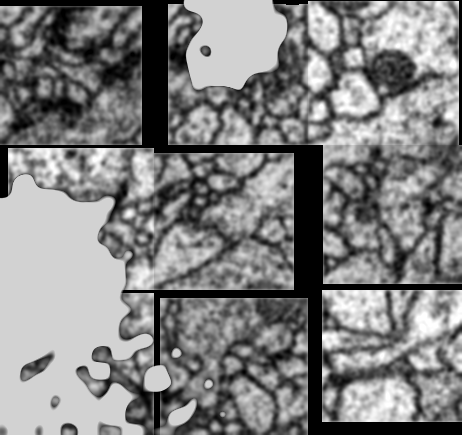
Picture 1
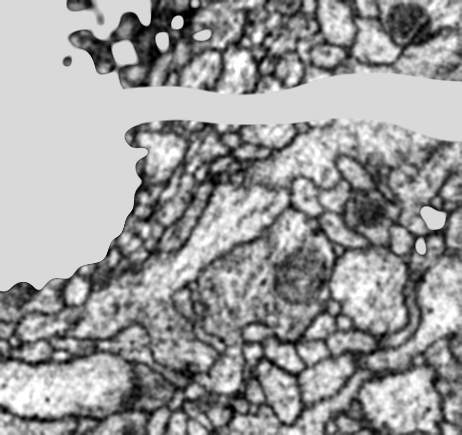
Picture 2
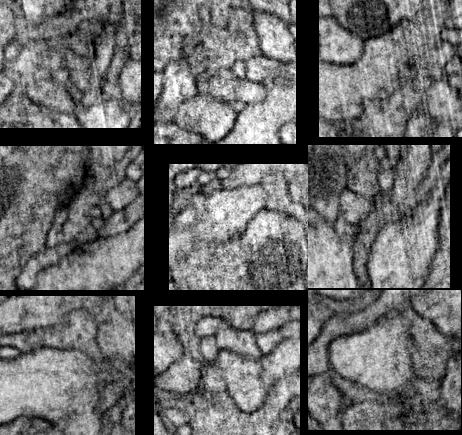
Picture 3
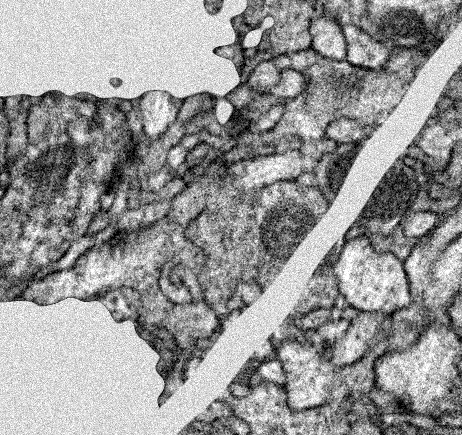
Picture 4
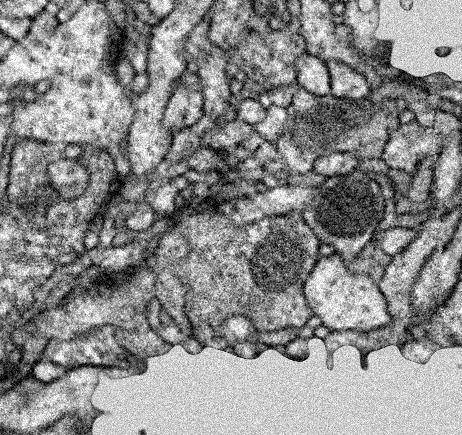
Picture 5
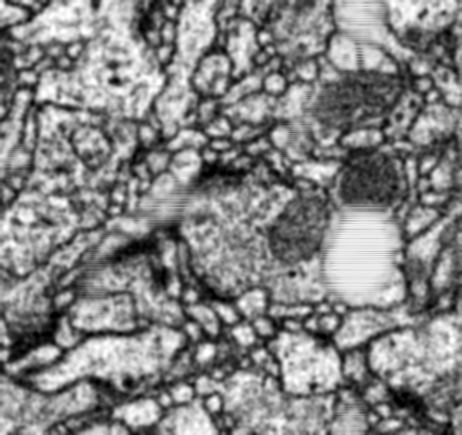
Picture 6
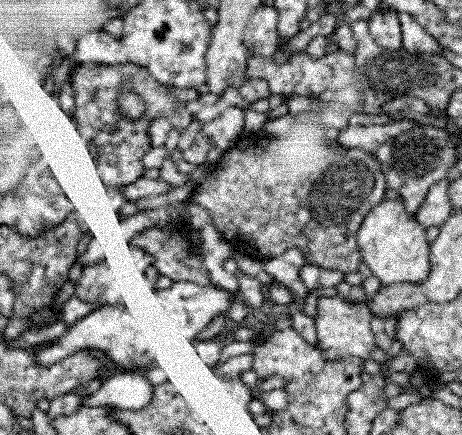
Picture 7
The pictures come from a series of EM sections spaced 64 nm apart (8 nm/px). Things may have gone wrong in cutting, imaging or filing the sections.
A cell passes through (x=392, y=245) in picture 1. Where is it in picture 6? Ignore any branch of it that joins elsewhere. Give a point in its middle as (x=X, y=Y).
(x=420, y=218)

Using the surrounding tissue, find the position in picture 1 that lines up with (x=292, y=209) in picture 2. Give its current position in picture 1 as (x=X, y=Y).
(x=256, y=236)

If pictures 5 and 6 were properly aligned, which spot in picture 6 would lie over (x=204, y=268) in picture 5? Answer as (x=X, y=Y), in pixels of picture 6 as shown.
(x=225, y=239)

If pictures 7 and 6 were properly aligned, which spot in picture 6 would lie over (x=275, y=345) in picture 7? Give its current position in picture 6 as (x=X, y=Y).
(x=242, y=381)

